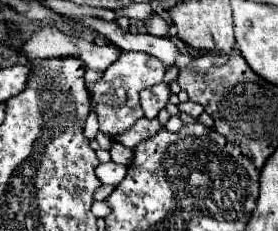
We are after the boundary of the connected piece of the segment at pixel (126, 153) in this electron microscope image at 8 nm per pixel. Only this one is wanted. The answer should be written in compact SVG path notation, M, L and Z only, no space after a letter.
M112 141L110 157L112 157L112 161L116 161L116 163L128 165L128 163L130 163L130 159L132 159L132 149L124 147L124 145L122 145L122 143L118 143L118 141Z

